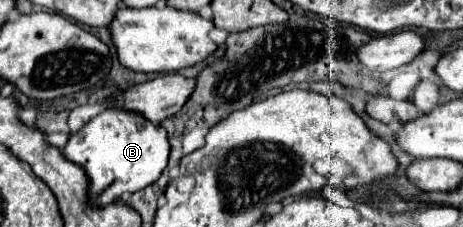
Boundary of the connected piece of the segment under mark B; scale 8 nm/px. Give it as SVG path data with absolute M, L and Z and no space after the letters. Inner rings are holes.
M105 109L81 131L71 135L61 153L67 161L83 167L89 179L89 203L93 207L103 207L107 203L115 203L127 191L135 193L155 183L161 171L167 167L169 141L163 127L149 123L141 115L121 109Z

